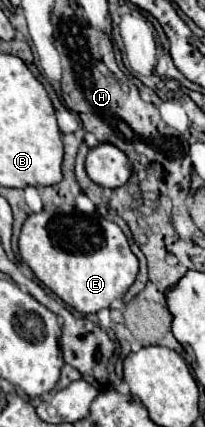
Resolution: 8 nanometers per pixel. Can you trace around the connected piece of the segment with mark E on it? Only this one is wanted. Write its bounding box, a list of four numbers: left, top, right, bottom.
[18,209,138,315]

